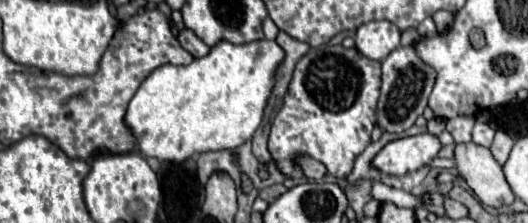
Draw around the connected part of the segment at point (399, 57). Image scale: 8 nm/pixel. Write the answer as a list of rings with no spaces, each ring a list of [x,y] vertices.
[[[412,46],[396,48],[382,60],[382,90],[376,110],[376,124],[382,128],[382,132],[400,134],[414,126],[416,118],[422,116],[424,108],[428,106],[430,92],[436,84],[436,70],[428,64],[424,64],[416,54]]]

